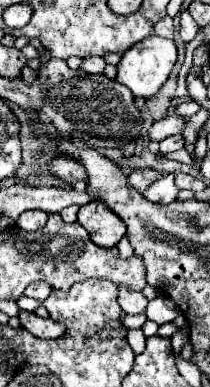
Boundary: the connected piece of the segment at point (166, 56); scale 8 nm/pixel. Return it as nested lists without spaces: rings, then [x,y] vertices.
[[[150,35],[146,39],[142,39],[140,43],[134,43],[120,59],[120,63],[116,65],[116,81],[126,85],[134,97],[142,97],[148,99],[154,93],[158,93],[158,89],[164,85],[164,81],[168,79],[172,67],[176,63],[176,45],[172,39],[162,39],[158,35]]]

